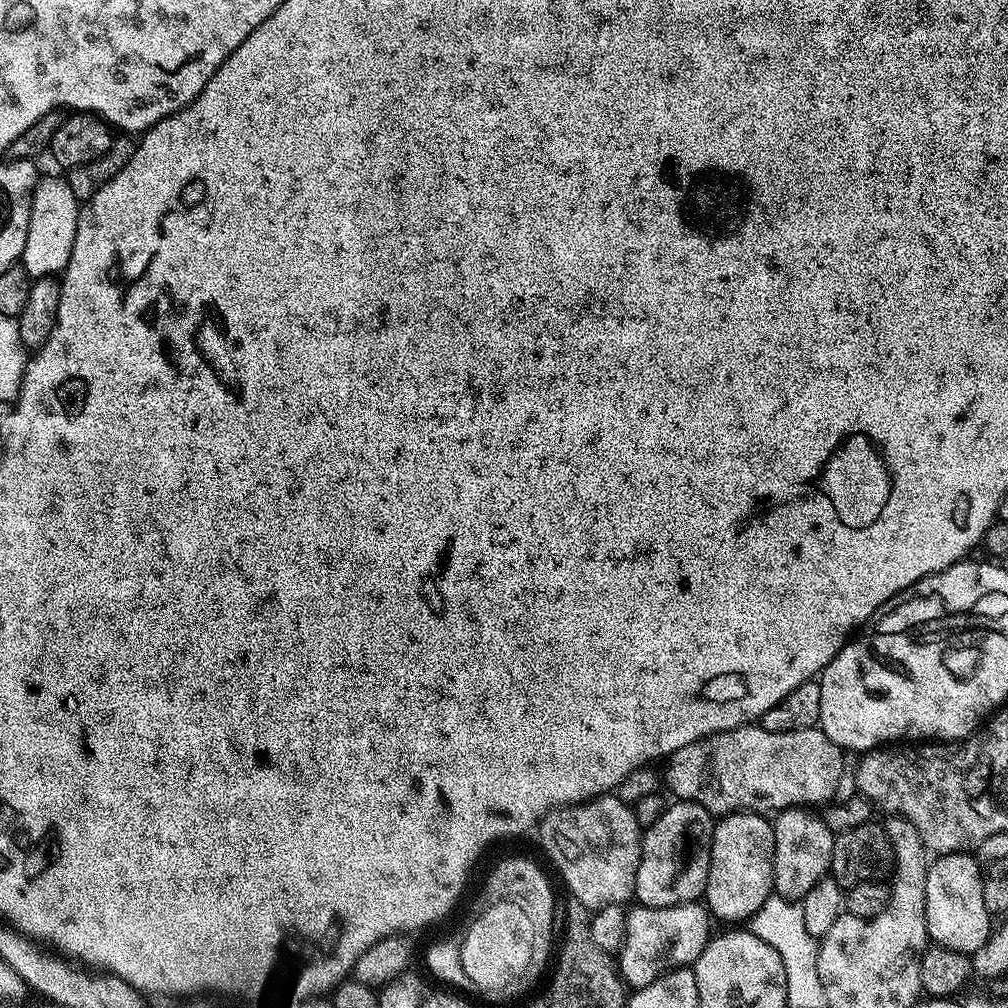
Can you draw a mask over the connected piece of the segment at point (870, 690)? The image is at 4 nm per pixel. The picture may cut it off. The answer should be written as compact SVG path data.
M851 646L850 650L841 650L832 660L834 666L827 664L818 677L821 688L821 716L818 723L820 731L826 734L826 738L830 738L830 742L849 753L852 751L863 754L884 746L882 676Z

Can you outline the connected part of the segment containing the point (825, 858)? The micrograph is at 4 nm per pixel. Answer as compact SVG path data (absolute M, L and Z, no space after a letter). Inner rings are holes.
M807 807L786 808L782 812L775 813L772 820L772 829L774 830L774 878L772 887L775 895L784 900L801 901L823 876L829 875L832 866L832 855L834 854L834 842L836 836L826 826L823 815L817 814Z

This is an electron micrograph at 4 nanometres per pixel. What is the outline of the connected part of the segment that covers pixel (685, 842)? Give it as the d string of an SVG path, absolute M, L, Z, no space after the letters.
M672 802L658 822L643 829L635 899L646 908L665 908L699 901L706 890L714 817L701 804Z

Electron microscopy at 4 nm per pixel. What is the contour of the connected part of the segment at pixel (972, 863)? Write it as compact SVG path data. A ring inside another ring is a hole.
M946 852L929 863L926 874L926 930L933 945L978 954L994 932L993 913L982 898L982 874L975 855Z

